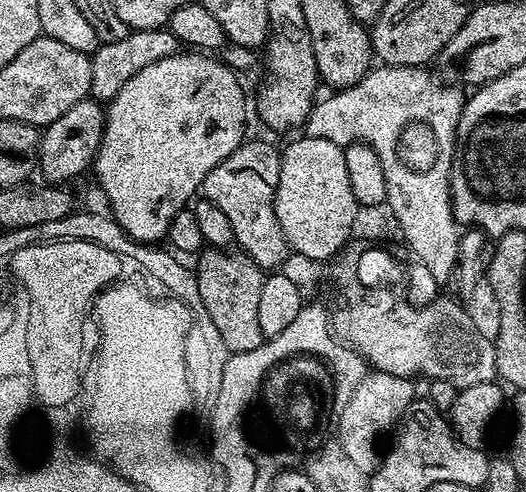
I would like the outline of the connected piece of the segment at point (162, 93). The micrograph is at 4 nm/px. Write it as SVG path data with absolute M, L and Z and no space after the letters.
M185 49L155 61L155 65L147 65L119 89L114 99L108 100L103 141L91 171L97 174L113 219L135 241L160 244L168 236L175 213L186 210L190 200L201 191L205 175L246 142L245 91L237 79L238 72L220 58Z

